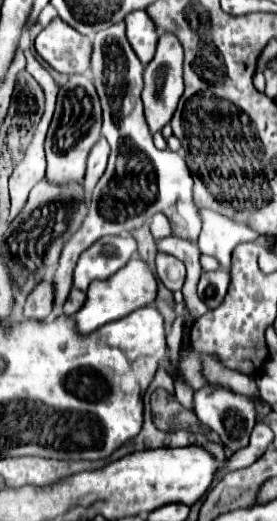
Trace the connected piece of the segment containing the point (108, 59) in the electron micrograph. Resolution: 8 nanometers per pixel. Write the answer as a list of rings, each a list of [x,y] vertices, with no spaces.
[[[124,22],[112,24],[110,28],[100,30],[96,34],[92,52],[92,74],[104,112],[102,136],[108,140],[112,152],[108,168],[94,188],[86,220],[62,250],[60,266],[54,274],[56,286],[54,316],[62,312],[62,304],[68,298],[68,292],[72,288],[72,272],[78,256],[98,238],[108,234],[132,232],[148,224],[150,218],[158,212],[162,212],[168,218],[174,236],[196,242],[200,234],[198,206],[192,200],[192,176],[184,158],[172,150],[158,150],[152,142],[152,134],[148,130],[140,100],[144,66],[136,58],[132,46],[128,44]]]

